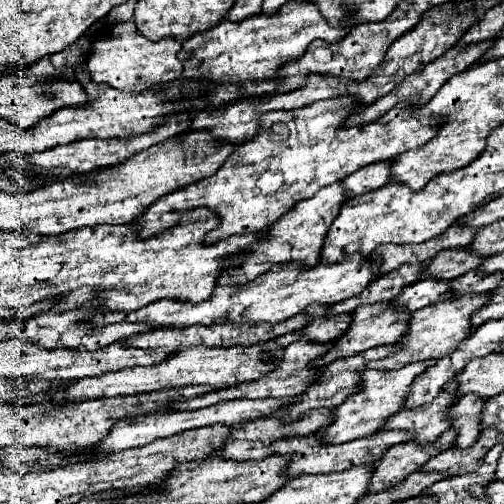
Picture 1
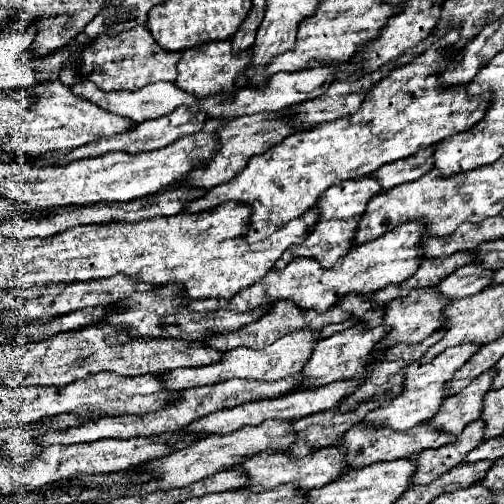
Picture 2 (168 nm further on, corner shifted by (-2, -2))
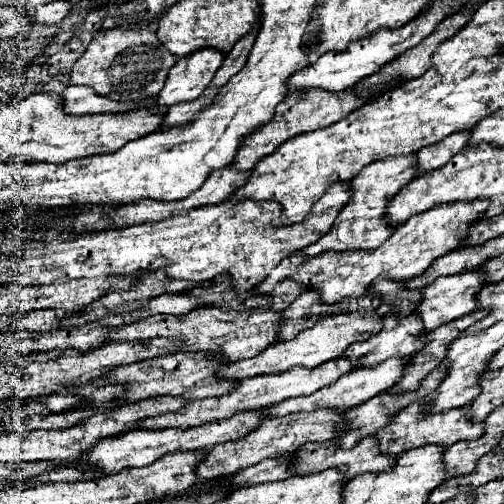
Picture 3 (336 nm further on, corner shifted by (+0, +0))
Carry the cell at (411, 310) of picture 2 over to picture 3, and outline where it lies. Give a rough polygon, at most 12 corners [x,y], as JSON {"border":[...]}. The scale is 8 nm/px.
{"border":[[479,270],[441,276],[419,304],[431,332],[477,308]]}

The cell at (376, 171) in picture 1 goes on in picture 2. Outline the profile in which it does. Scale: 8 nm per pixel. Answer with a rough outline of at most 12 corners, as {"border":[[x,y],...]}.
{"border":[[425,148],[389,162],[371,176],[383,190],[411,182],[429,172]]}

